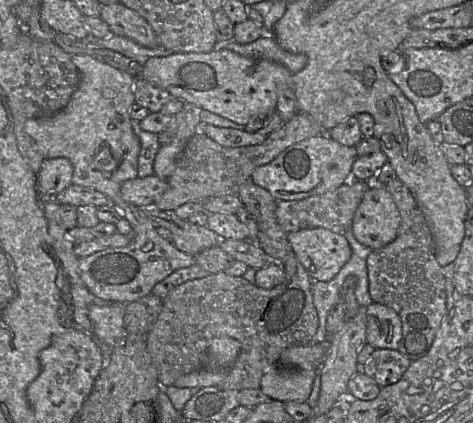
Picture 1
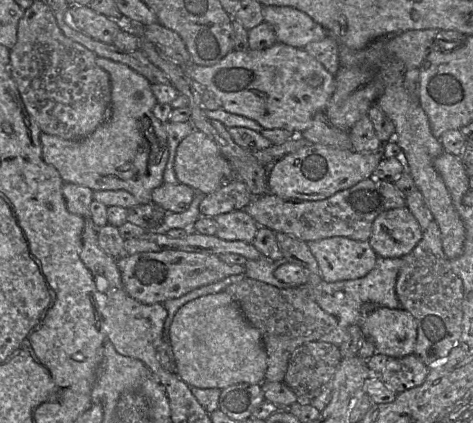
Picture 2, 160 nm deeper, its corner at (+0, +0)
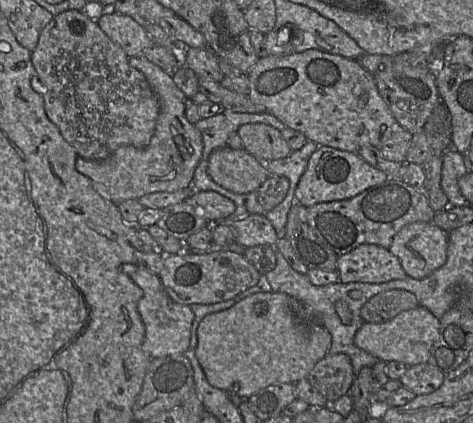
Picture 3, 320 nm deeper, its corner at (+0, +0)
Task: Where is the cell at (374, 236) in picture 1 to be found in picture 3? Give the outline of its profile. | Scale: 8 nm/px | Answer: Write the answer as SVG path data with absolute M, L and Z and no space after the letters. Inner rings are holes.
M433 222L405 225L388 248L412 278L423 279L442 267L447 260L449 232Z

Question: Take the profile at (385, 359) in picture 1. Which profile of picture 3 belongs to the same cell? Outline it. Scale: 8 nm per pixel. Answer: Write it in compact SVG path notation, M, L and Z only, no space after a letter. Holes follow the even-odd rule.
M427 362L409 366L399 381L403 387L419 396L436 391L443 384L445 377L444 372Z

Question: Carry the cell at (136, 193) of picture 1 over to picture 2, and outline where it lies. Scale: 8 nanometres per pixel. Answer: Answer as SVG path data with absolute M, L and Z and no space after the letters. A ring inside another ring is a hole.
M163 183L151 193L151 203L171 212L183 212L189 208L198 193L180 183Z

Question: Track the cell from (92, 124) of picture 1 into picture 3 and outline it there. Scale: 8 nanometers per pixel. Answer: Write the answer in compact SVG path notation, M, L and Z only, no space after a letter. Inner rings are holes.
M143 56L130 57L129 64L144 74L159 101L160 112L151 141L143 148L120 146L108 158L100 161L78 156L75 164L78 172L88 177L102 194L116 204L124 200L137 200L154 192L191 188L203 155L202 134L186 118L187 97L177 87L173 76Z

